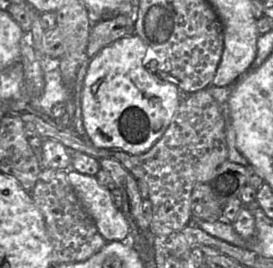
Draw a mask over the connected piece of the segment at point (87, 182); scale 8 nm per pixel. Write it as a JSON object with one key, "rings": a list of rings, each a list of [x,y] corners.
{"rings":[[[69,169],[67,179],[103,238],[107,242],[124,241],[129,235],[129,225],[121,210],[115,207],[111,192],[98,183],[96,175]]]}

